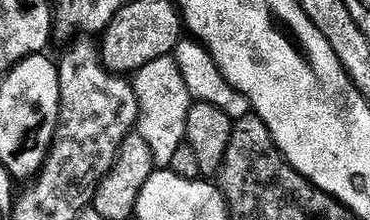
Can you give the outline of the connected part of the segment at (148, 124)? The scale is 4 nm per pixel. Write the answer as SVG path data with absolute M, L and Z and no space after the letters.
M174 55L159 57L136 71L133 85L140 111L137 132L154 152L156 167L170 167L174 153L186 141L185 125L193 101Z

